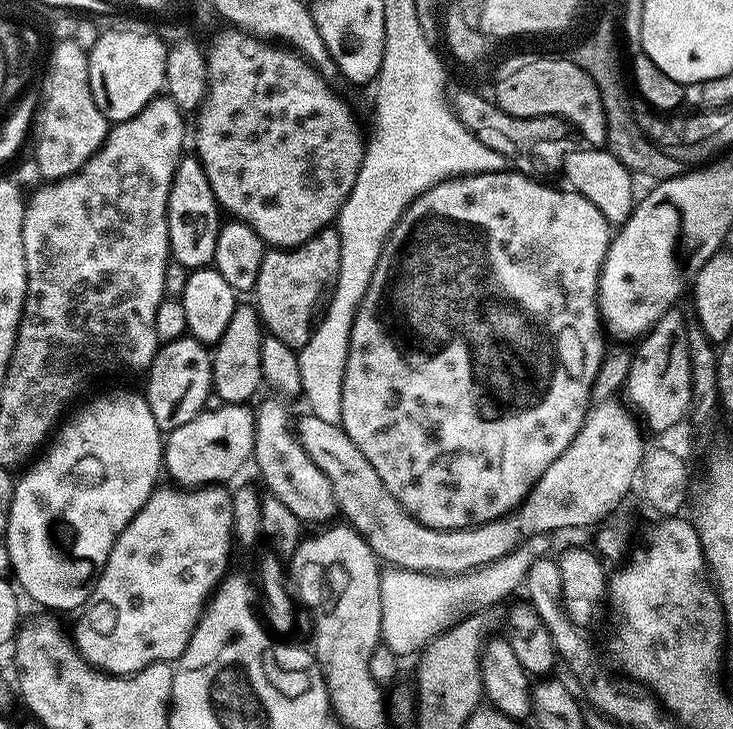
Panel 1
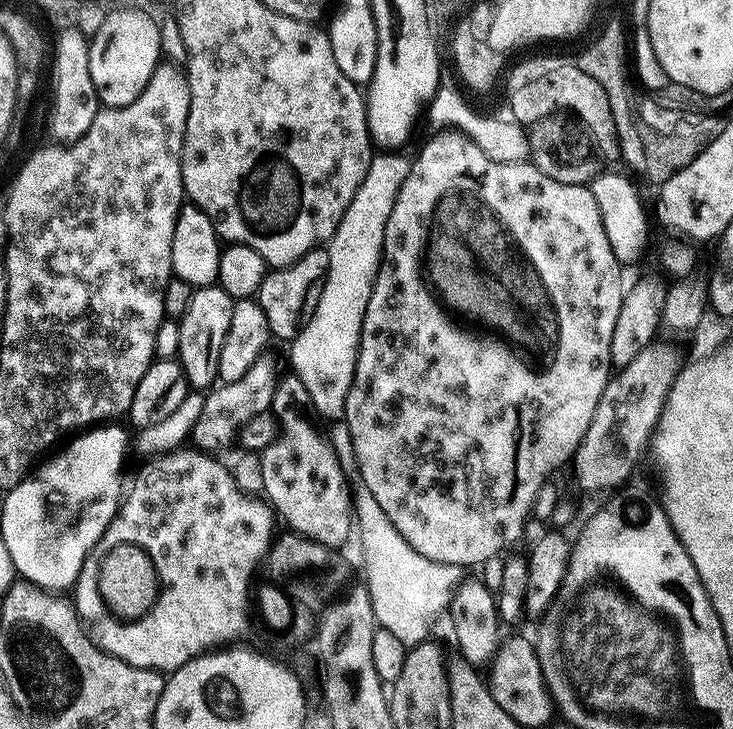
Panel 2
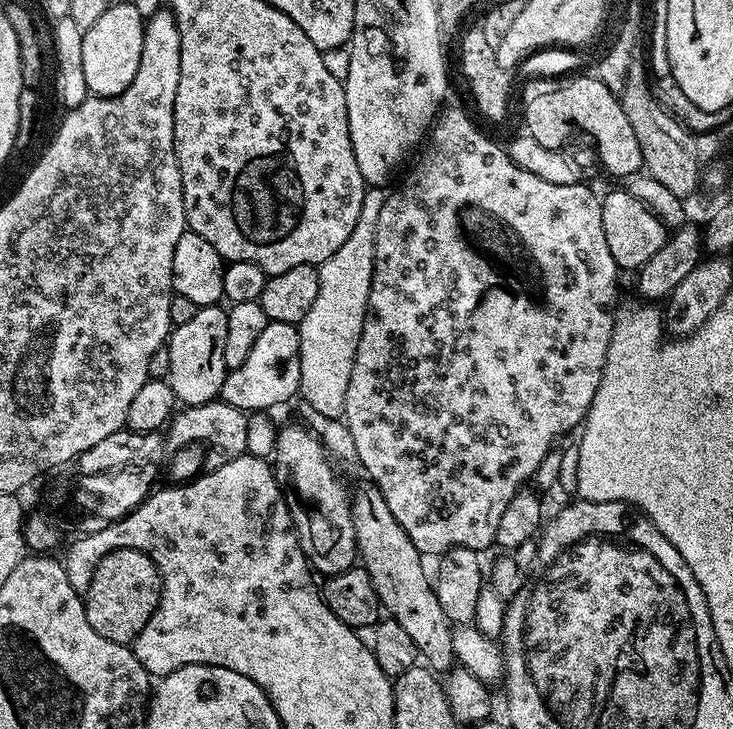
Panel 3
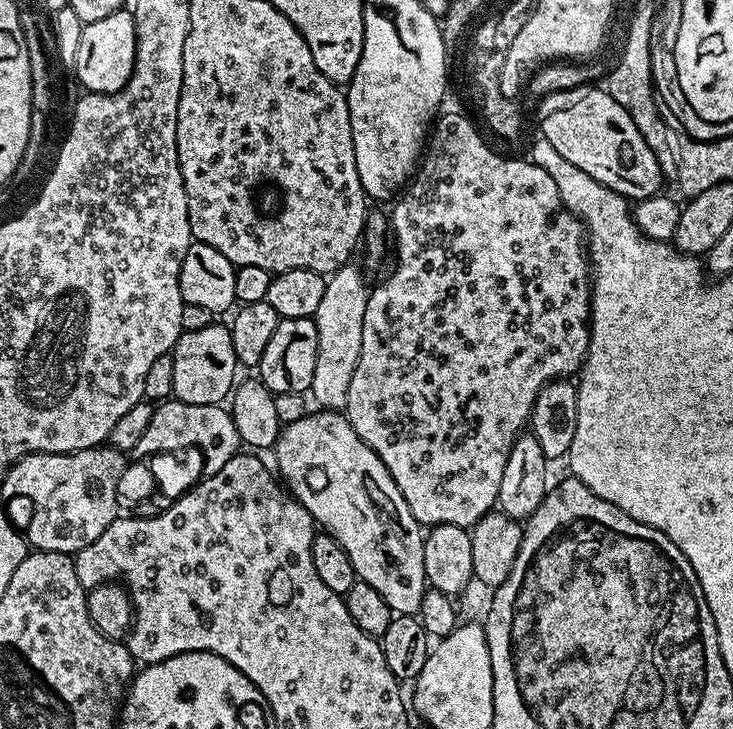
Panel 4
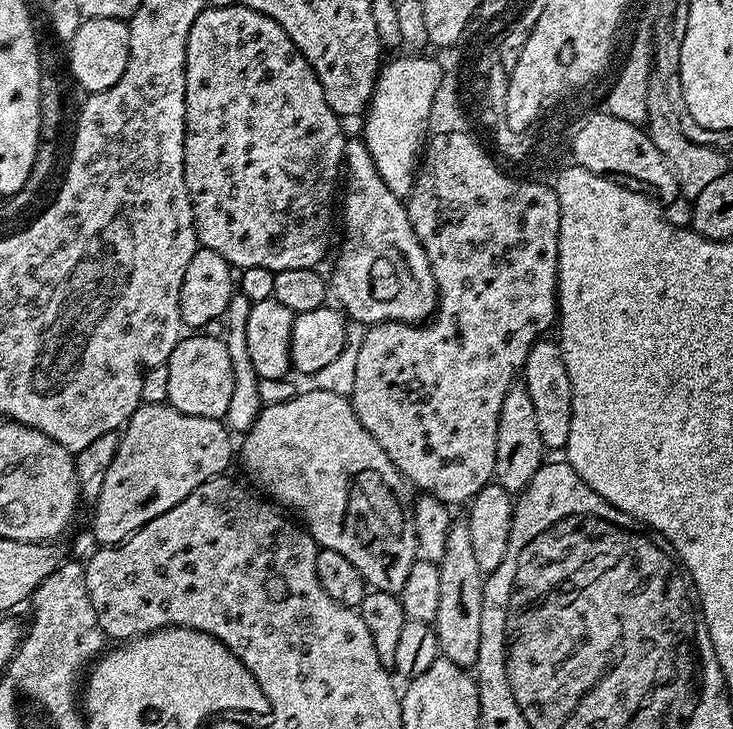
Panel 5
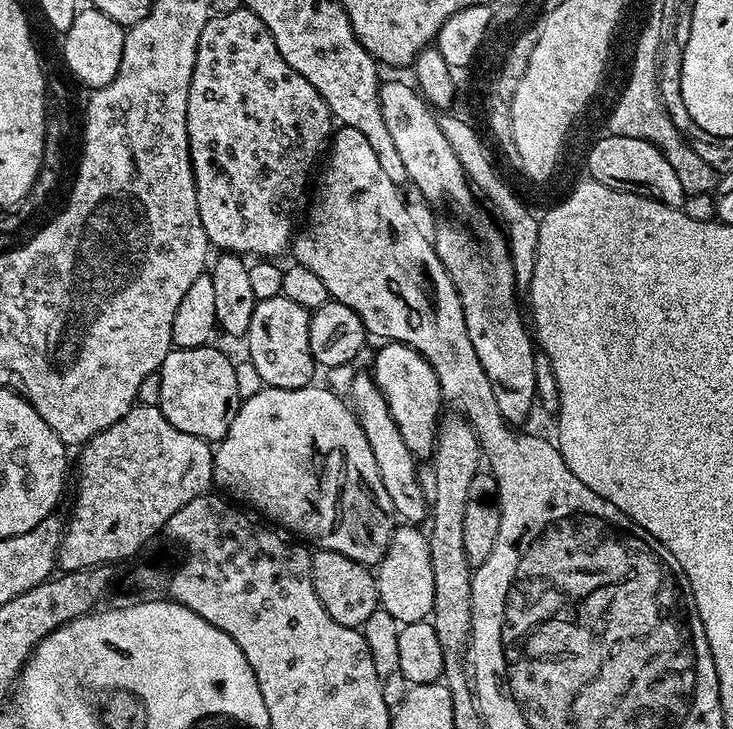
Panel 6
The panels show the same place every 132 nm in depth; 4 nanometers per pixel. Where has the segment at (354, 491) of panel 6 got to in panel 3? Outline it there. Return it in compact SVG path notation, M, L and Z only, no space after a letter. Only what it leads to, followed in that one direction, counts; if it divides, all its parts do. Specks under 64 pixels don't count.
M375 486L367 487L352 492L350 496L359 563L370 574L370 582L374 582L383 611L396 620L410 638L414 638L417 653L428 659L425 660L427 667L437 674L447 673L454 664L453 627L446 614L442 614L442 606L438 606L433 581L429 573L428 576L424 573L422 554L414 542L410 542L406 530L398 526L394 514L390 514L390 506L386 506L382 494Z

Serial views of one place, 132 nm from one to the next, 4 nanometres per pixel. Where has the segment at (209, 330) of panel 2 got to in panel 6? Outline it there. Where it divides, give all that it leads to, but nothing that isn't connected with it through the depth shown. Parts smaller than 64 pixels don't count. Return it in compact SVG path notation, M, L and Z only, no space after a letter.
M173 347L166 354L159 370L162 390L158 407L170 426L178 426L182 434L194 434L194 438L219 442L230 430L230 422L234 422L234 414L242 401L238 394L233 357L212 347Z

